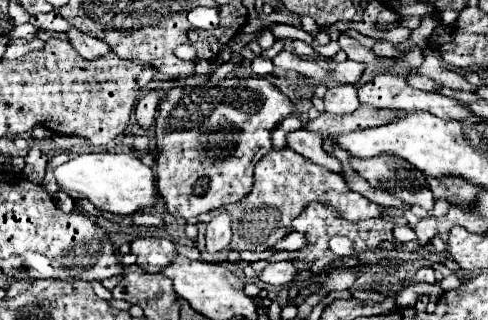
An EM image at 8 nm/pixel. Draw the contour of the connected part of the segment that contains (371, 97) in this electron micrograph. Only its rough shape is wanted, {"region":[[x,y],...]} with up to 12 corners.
{"region":[[378,73],[358,87],[360,103],[430,111],[444,119],[472,113],[454,99],[412,89],[404,77]]}

